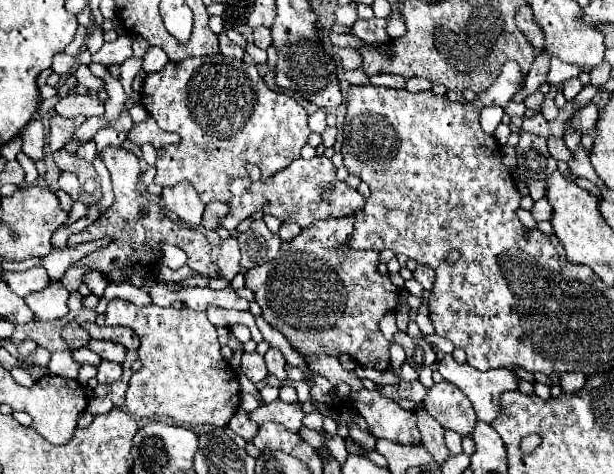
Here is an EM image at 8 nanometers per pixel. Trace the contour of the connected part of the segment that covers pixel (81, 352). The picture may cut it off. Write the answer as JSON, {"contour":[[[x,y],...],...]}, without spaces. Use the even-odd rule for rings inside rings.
{"contour":[[[87,347],[85,349],[75,349],[73,351],[73,359],[79,361],[79,363],[91,363],[91,365],[99,365],[103,361],[99,355],[95,355],[93,351],[89,351]]]}

